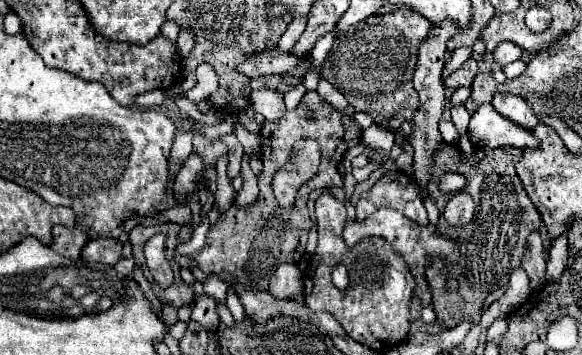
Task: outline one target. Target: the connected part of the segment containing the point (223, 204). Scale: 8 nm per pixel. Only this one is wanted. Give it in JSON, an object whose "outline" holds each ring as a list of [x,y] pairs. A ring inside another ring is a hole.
{"outline":[[[222,156],[220,160],[218,160],[218,168],[216,168],[216,172],[218,172],[218,178],[216,178],[216,196],[214,196],[214,204],[218,206],[218,212],[220,214],[224,214],[228,208],[230,208],[230,202],[234,200],[234,196],[236,196],[236,192],[234,192],[234,188],[232,188],[232,182],[228,180],[228,174],[226,174],[226,164],[228,164],[228,160],[226,160],[226,156]]]}

